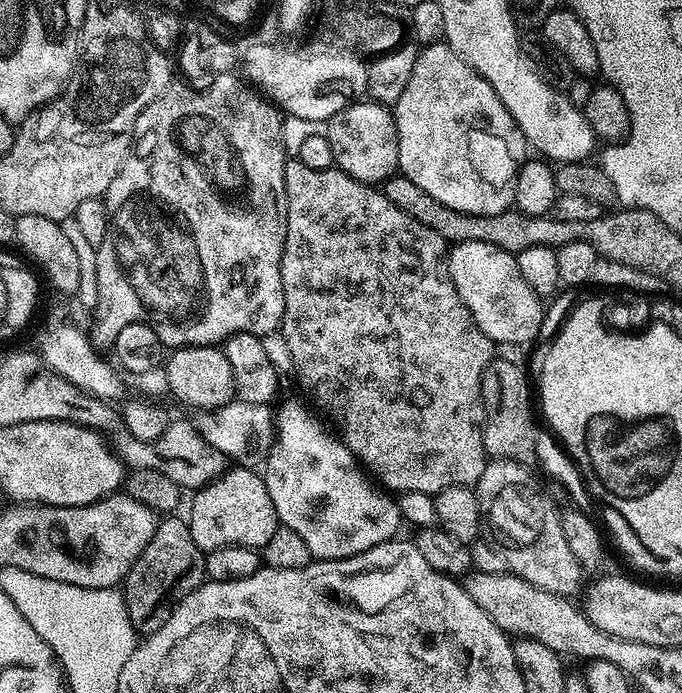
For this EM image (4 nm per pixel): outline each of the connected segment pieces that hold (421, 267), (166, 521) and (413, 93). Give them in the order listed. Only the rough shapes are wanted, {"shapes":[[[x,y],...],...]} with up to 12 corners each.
{"shapes":[[[284,165],[294,376],[389,493],[475,485],[448,241]],[[168,514],[122,581],[130,622],[154,635],[205,583],[187,519]],[[444,42],[394,105],[399,171],[442,206],[514,204],[530,149]]]}

